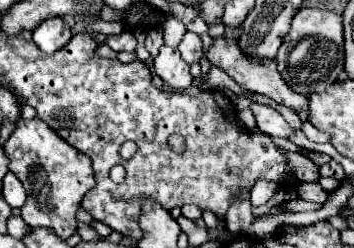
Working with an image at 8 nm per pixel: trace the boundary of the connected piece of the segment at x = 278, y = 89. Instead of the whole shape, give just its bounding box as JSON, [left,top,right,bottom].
[207,37,309,111]

